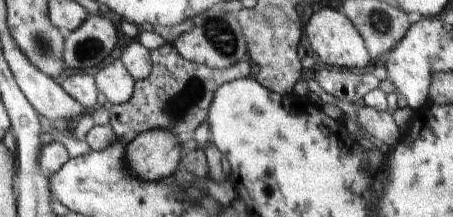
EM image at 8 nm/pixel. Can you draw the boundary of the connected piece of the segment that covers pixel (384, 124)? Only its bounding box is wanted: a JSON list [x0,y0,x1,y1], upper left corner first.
[356,104,400,148]

